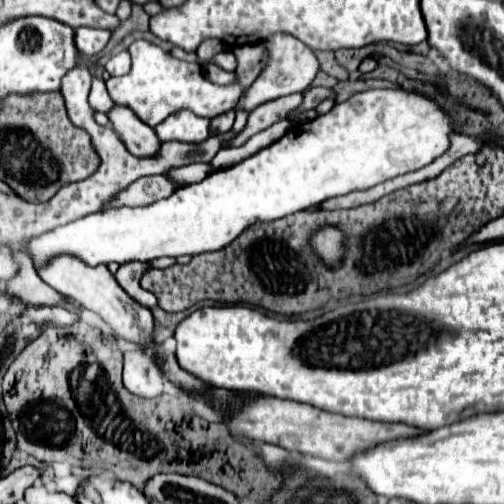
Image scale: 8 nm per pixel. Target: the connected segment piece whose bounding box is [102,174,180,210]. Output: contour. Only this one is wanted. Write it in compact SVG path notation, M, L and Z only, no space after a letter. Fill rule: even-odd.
M166 174L138 178L136 182L132 182L128 186L128 190L120 190L118 198L114 198L114 202L108 202L106 206L102 206L102 210L122 208L122 206L146 206L150 202L158 202L158 200L174 194L176 188L180 188L180 184L172 182Z

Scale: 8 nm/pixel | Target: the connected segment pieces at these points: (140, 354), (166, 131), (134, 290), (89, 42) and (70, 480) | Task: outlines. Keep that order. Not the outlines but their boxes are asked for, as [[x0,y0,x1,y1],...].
[[124,346,164,398],[154,110,210,142],[116,262,156,308],[76,28,112,56],[54,476,82,496]]

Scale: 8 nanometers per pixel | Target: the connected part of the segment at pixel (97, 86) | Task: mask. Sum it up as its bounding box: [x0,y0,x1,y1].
[90,78,114,114]

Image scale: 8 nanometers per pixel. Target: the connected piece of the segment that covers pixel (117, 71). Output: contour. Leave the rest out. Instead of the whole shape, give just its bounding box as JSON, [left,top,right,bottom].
[106,50,130,76]

